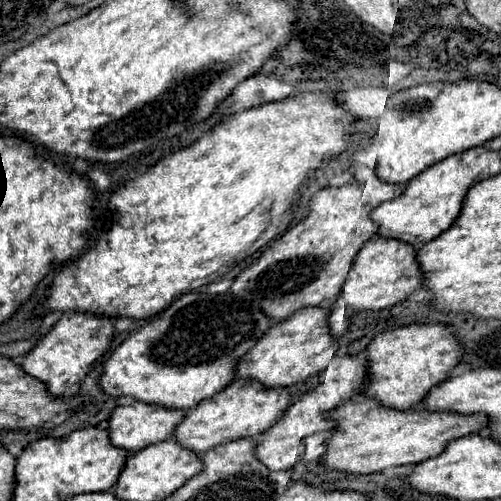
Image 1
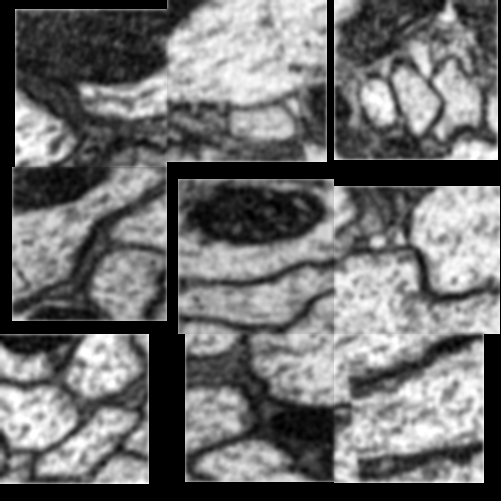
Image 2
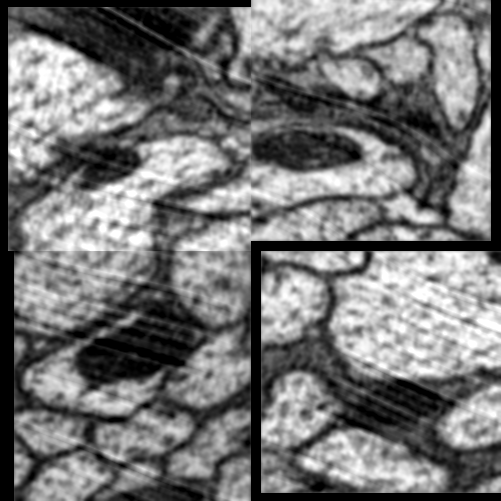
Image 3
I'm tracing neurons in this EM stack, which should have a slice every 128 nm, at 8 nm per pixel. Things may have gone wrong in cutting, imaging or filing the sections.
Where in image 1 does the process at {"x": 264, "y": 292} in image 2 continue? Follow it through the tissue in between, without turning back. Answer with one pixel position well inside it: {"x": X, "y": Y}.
{"x": 430, "y": 206}

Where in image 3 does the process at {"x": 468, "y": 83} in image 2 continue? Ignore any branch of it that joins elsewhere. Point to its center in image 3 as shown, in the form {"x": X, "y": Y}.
{"x": 455, "y": 78}

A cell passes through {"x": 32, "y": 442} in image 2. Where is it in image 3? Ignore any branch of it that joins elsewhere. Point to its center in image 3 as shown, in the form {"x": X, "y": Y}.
{"x": 154, "y": 430}

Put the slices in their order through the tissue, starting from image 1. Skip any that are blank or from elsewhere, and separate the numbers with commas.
1, 3, 2

